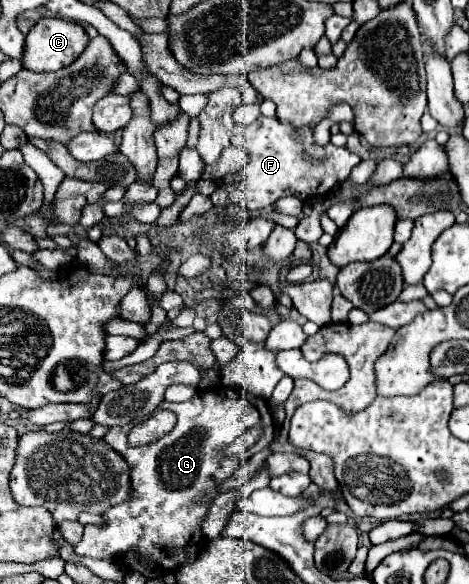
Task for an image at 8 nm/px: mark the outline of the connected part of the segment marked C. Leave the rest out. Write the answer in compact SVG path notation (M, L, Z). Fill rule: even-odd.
M40 19L28 33L26 45L24 45L24 59L22 67L30 71L56 71L62 67L72 65L80 53L84 53L88 45L88 35L80 23L68 21L68 19Z

